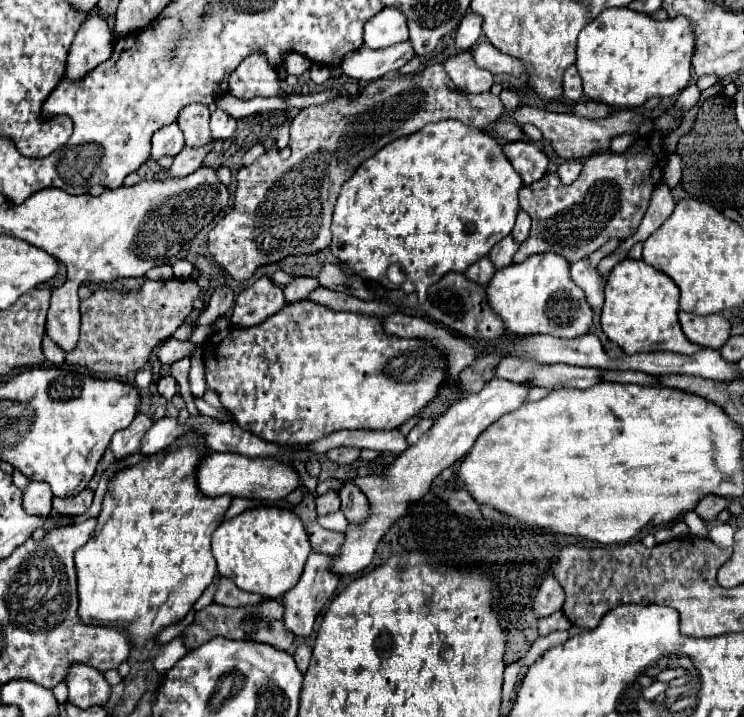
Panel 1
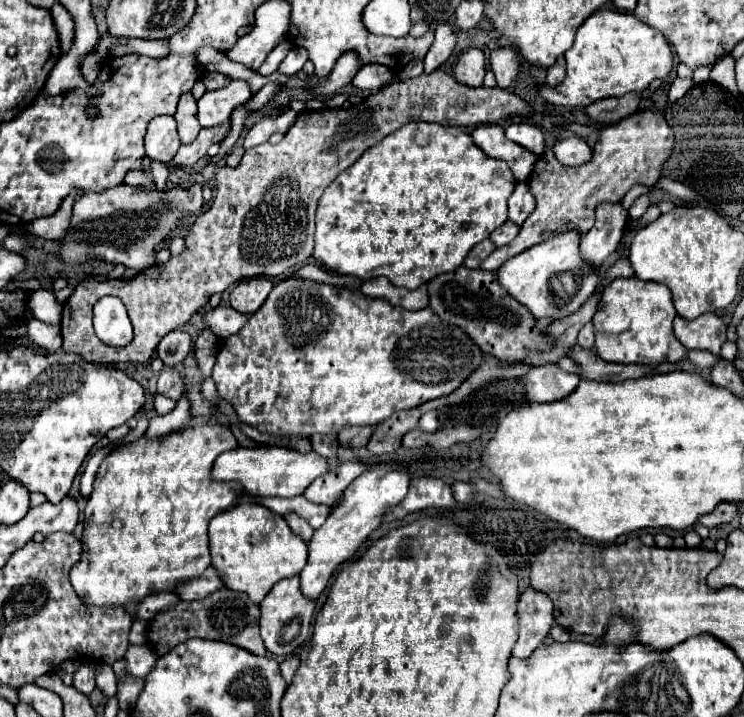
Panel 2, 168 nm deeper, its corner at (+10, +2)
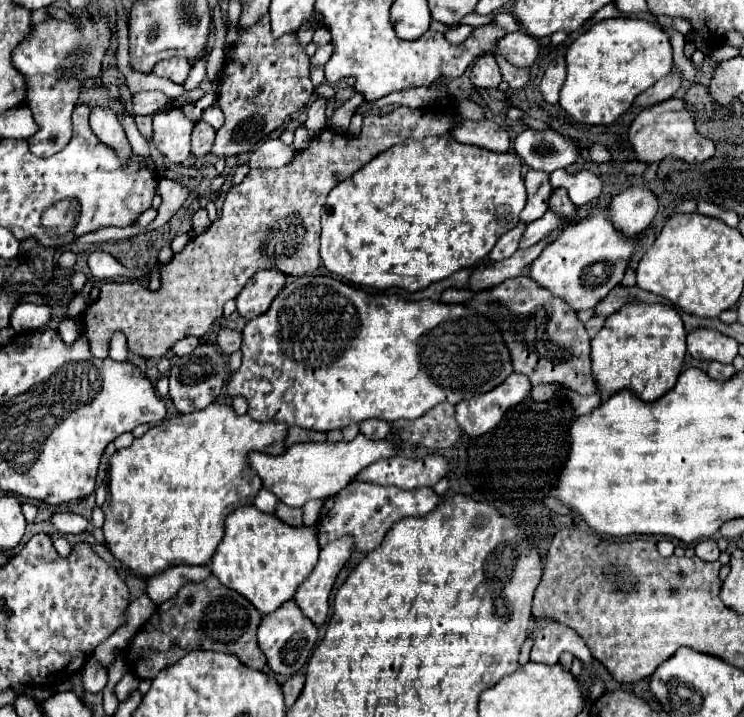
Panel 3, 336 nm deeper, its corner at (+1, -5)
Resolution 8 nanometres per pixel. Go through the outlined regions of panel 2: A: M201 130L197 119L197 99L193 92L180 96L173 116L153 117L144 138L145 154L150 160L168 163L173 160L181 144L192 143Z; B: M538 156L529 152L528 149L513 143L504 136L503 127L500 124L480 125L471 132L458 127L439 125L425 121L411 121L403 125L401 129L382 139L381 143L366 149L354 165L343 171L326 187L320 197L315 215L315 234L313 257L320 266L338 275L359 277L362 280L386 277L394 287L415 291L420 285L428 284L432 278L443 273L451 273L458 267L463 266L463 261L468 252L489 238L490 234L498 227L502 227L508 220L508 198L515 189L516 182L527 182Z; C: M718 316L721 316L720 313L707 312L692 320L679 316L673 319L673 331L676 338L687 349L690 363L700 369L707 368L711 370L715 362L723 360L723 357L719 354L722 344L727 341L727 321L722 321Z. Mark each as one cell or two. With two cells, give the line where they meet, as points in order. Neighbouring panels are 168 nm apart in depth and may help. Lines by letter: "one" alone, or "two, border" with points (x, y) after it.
A: two, border (173, 115), (176, 129), (181, 143)
B: two, border (470, 132), (471, 139), (490, 156), (500, 158), (517, 181)
C: two, border (688, 351), (692, 348), (702, 348), (718, 355)

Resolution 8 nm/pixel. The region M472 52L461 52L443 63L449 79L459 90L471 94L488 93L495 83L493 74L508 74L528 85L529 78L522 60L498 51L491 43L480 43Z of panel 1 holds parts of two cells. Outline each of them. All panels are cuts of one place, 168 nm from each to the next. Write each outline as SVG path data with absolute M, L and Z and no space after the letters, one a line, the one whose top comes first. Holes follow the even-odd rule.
M480 43L472 49L471 55L479 67L487 69L493 74L508 74L520 79L523 84L528 85L529 78L522 60L498 51L491 43Z
M458 51L456 55L449 57L443 66L449 79L452 79L456 87L464 92L471 94L488 93L495 83L493 73L479 67L474 56L468 51Z

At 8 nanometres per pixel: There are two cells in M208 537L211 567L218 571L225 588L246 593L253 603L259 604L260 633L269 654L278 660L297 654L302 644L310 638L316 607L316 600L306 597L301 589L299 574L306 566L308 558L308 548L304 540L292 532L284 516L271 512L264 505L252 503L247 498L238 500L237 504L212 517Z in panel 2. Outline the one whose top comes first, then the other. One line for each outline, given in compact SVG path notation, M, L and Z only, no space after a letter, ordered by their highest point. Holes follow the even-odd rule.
M247 498L218 513L209 521L211 567L218 571L225 588L246 593L260 604L278 581L300 574L308 558L307 544L292 532L284 516Z
M300 575L289 577L288 580L278 581L260 602L260 633L269 650L269 654L280 660L286 656L297 654L299 648L310 638L314 620L316 600L302 593Z

